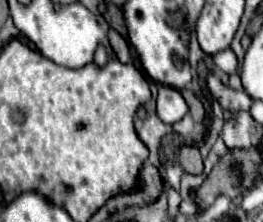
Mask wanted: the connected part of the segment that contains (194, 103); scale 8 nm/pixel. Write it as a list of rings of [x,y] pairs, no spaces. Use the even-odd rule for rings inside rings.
[[[184,89],[182,95],[184,95],[184,99],[186,99],[188,107],[190,107],[190,115],[194,117],[194,121],[202,121],[204,119],[204,105],[202,105],[202,101],[190,89]]]

